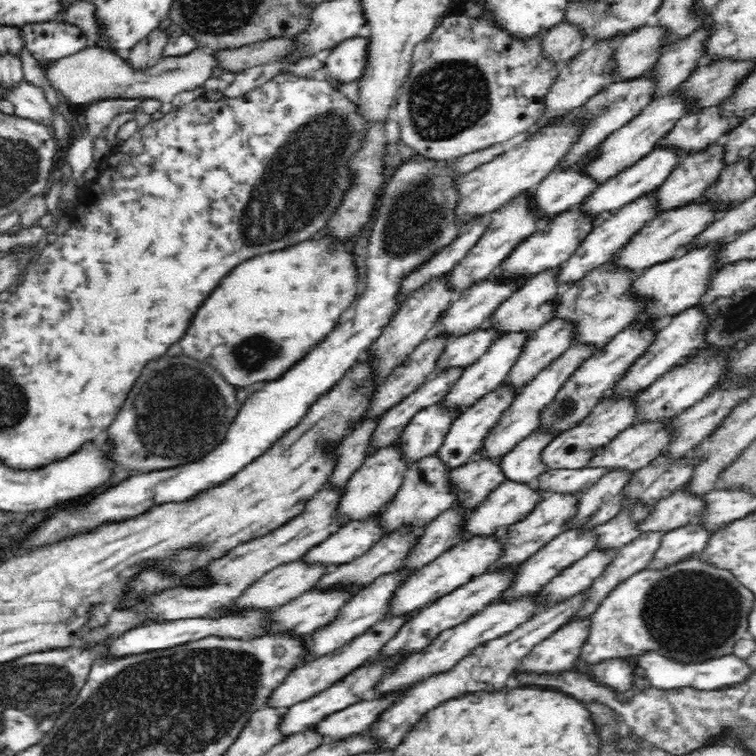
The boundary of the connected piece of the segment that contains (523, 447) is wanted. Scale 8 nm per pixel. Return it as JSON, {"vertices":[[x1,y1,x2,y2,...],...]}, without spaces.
{"vertices":[[535,430,498,460,503,478,515,483,532,484,537,476,544,474,546,468,539,459,539,452,557,434]]}

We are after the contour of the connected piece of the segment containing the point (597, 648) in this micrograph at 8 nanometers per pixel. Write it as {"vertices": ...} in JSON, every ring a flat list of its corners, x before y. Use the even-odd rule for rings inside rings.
{"vertices":[[688,559,682,563,676,564,666,570,644,569,630,576,625,581,617,584,617,587,602,600,602,603,596,607,596,610,589,616,588,634,584,639,580,652,578,653,579,664,595,663,601,660,611,658,626,658,628,656,635,657,646,649,662,651,662,654,669,657,675,657,681,661,701,661,707,657,717,657,723,653,733,653,734,644,739,639,751,639,750,633,747,632,747,616,748,610,752,608,754,595,745,586,742,586,735,578,726,570,716,569,710,565,706,565,696,559]]}

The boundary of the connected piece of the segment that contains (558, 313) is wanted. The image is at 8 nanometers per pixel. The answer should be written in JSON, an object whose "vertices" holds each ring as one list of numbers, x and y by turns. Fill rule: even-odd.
{"vertices":[[602,266,558,292,551,302,551,318,562,320,573,327,572,347,584,344,599,349,629,326,630,321,645,305,645,302,633,300,627,291,635,275,637,274,613,266]]}

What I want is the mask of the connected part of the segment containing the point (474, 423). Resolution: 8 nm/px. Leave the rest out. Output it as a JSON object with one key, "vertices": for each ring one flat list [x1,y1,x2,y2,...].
{"vertices":[[500,384,496,389,488,394,485,394,478,402,472,404,468,408,460,411,460,413,452,419,450,426,446,430,444,440,437,450,436,455,439,461,444,465,447,470,458,468,465,465,475,452,479,449,484,435,488,432,488,429,498,422,501,414,509,407,509,404,513,401,516,390,509,390,507,386]]}

